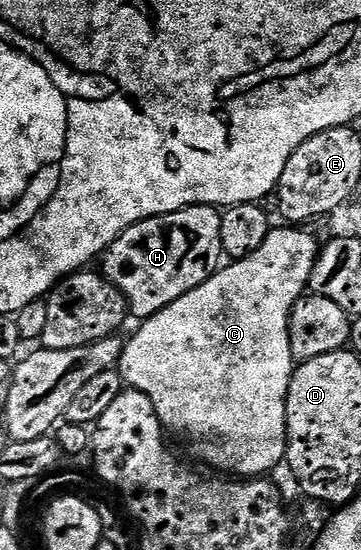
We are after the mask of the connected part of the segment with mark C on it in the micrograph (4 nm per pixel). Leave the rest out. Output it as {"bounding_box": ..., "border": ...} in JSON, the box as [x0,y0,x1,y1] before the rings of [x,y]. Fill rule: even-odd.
{"bounding_box":[119,225,319,477],"border":[[[297,225],[280,226],[281,227],[274,226],[272,230],[270,230],[267,241],[263,241],[263,245],[259,245],[259,249],[255,249],[255,253],[251,253],[242,259],[232,260],[232,262],[228,264],[230,267],[228,267],[228,265],[222,266],[215,272],[215,274],[212,275],[211,278],[209,278],[207,281],[203,281],[203,285],[199,285],[195,289],[191,289],[191,293],[187,293],[183,297],[179,297],[179,301],[171,301],[171,305],[167,305],[162,311],[152,315],[150,319],[144,320],[144,322],[140,324],[141,328],[139,328],[133,336],[128,336],[128,338],[125,339],[125,348],[121,354],[121,361],[119,364],[122,380],[124,380],[124,382],[128,384],[132,390],[142,391],[142,393],[144,393],[144,395],[151,401],[151,405],[155,405],[155,413],[159,417],[161,426],[165,428],[166,432],[173,434],[174,431],[175,434],[182,435],[182,437],[185,439],[190,439],[190,441],[193,442],[194,449],[197,450],[198,457],[201,458],[203,462],[210,463],[211,466],[218,467],[218,469],[221,470],[218,472],[228,473],[233,477],[268,476],[270,474],[269,470],[271,470],[277,462],[280,464],[285,458],[285,448],[287,446],[287,436],[285,434],[285,410],[287,409],[287,393],[289,392],[289,382],[291,381],[291,377],[293,376],[293,372],[295,370],[295,360],[293,354],[291,353],[291,337],[289,336],[289,318],[291,317],[291,313],[293,312],[293,307],[295,304],[299,302],[306,294],[307,288],[309,286],[309,278],[315,269],[315,261],[317,260],[317,253],[319,250],[319,242],[317,243],[316,237],[313,236],[311,232],[305,231],[309,229],[302,229]]]}

